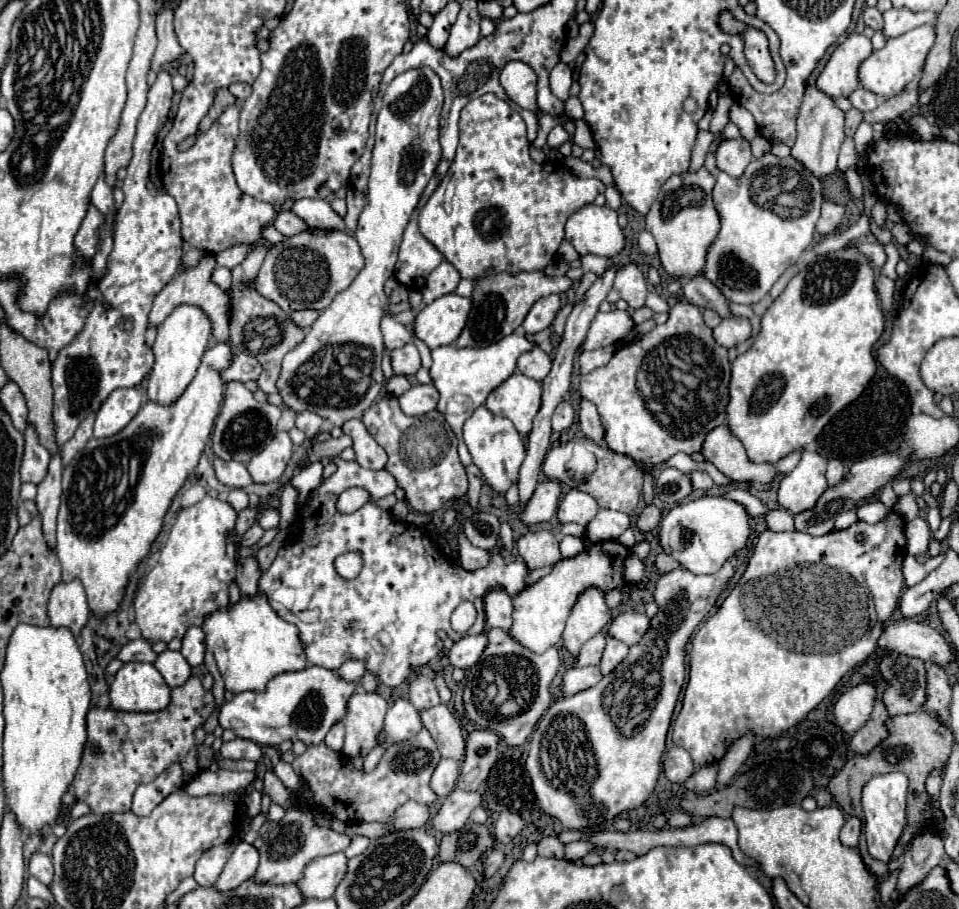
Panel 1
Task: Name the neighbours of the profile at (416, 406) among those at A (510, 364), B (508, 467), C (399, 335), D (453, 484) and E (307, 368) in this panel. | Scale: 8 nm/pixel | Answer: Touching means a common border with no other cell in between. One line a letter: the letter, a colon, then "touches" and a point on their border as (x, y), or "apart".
A: touches (437, 394)
B: apart
C: apart
D: touches (412, 415)
E: apart

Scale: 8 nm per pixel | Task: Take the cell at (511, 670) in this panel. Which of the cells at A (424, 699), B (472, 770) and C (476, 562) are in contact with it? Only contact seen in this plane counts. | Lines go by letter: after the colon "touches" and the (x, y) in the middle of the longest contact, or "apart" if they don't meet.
A: apart
B: touches (490, 730)
C: apart

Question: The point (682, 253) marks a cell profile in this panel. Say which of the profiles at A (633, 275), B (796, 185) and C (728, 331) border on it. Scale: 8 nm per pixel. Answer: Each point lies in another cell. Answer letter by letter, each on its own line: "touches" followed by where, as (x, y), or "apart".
A: apart
B: touches (719, 224)
C: apart

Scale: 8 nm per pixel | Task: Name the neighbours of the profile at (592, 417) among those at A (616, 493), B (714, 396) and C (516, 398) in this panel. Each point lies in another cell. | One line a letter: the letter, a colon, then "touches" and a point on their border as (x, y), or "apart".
A: touches (596, 442)
B: touches (599, 418)
C: apart

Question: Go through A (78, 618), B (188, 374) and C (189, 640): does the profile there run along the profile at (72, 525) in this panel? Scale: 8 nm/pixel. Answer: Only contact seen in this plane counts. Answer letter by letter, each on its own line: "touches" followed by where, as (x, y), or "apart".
A: touches (84, 590)
B: touches (186, 386)
C: apart

